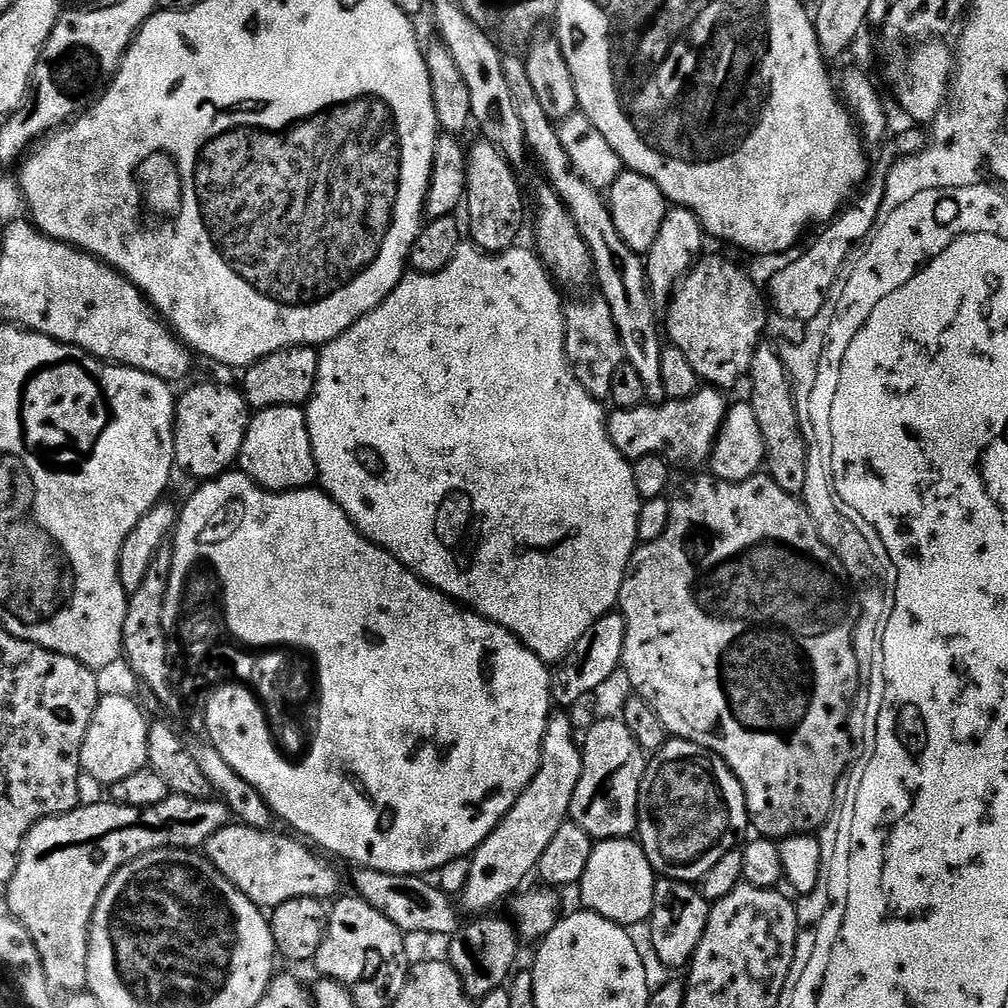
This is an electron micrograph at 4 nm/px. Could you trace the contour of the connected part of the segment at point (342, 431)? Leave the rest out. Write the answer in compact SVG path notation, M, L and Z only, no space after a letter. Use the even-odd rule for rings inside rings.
M462 246L454 254L450 266L446 266L441 272L435 272L429 276L419 274L405 275L400 285L380 303L370 314L366 314L350 330L346 330L338 338L334 338L329 344L319 349L320 361L318 362L318 378L312 391L312 397L306 405L308 417L308 429L310 430L310 446L314 450L314 462L316 463L316 475L319 487L339 508L350 518L350 522L371 544L377 544L379 548L385 548L396 560L400 560L416 576L419 576L425 584L443 592L457 604L477 612L485 620L493 620L498 626L502 626L507 632L513 632L525 646L538 658L542 658L545 664L556 666L572 651L578 638L594 626L604 615L613 611L619 605L620 591L624 575L628 572L628 564L632 560L632 553L638 547L636 535L638 534L638 514L642 503L638 494L638 486L634 486L634 470L631 463L625 460L624 455L610 442L608 433L608 416L604 412L605 405L595 400L591 394L578 382L578 378L572 372L572 365L568 362L566 354L566 334L564 333L564 309L565 301L560 301L561 293L557 285L548 274L539 256L531 247L517 246L499 254L489 254L480 251L475 246Z

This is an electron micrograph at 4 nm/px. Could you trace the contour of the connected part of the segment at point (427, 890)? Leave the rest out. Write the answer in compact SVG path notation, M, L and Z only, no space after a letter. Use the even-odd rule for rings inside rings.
M357 867L352 876L355 895L359 896L374 910L378 910L394 926L398 926L405 934L417 932L420 936L444 936L451 938L459 931L462 919L454 905L453 897L447 896L444 891L436 887L431 879L424 876L403 876L390 874L373 868Z

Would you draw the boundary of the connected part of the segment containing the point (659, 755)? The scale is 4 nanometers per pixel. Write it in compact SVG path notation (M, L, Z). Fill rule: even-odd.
M672 738L649 759L640 787L638 843L661 877L685 882L703 880L726 854L737 851L740 835L749 828L746 794L716 752Z

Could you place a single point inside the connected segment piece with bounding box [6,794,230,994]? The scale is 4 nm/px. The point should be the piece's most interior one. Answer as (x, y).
(66, 862)

